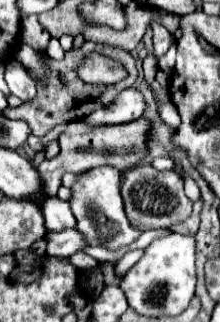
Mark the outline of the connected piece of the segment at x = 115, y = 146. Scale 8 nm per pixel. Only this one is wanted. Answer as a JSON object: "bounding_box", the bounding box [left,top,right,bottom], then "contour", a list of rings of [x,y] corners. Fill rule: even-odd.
{"bounding_box":[38,119,150,197],"contour":[[[138,119],[138,121],[122,123],[122,125],[98,125],[98,127],[92,127],[84,121],[68,123],[66,131],[58,137],[60,153],[54,159],[44,159],[38,167],[40,181],[42,181],[42,193],[46,197],[56,195],[64,173],[82,173],[84,169],[88,171],[100,165],[110,165],[118,171],[126,171],[138,165],[148,155],[148,135],[150,135],[148,119]]]}

